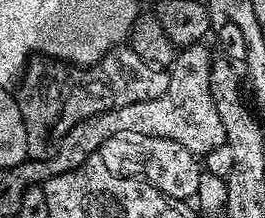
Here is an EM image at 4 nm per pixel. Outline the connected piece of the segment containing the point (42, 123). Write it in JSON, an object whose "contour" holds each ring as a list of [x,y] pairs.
{"contour":[[[128,47],[105,53],[96,65],[60,68],[64,69],[41,69],[37,63],[31,64],[16,89],[17,103],[27,131],[27,151],[36,160],[44,160],[52,146],[81,120],[130,103],[158,99],[169,87],[170,75],[165,68],[144,63],[144,59]]]}

